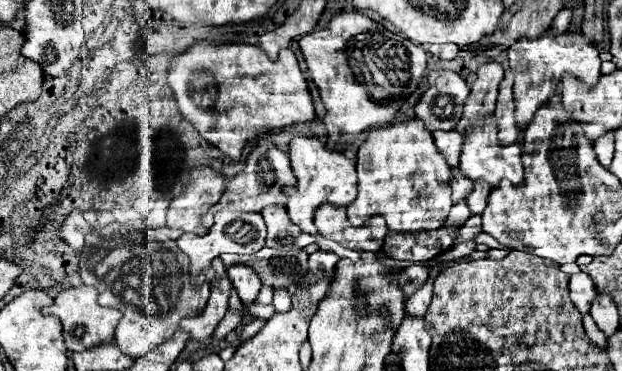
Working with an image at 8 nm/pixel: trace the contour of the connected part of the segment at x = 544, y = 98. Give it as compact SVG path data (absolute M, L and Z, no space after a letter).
M545 31L537 39L519 39L507 49L509 65L513 71L513 95L515 95L515 117L517 125L525 129L529 121L533 119L535 111L549 103L549 99L555 95L557 85L561 81L563 73L573 73L577 79L581 79L587 85L595 85L601 77L601 59L599 49L593 39L587 39L583 35L583 41L579 43L561 43L561 37L555 33Z

